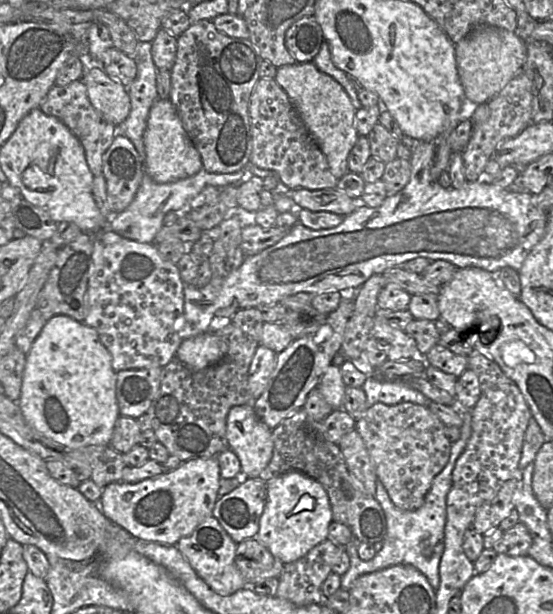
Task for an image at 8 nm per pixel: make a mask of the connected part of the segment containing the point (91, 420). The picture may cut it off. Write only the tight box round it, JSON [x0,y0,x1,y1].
[18,315,121,449]

